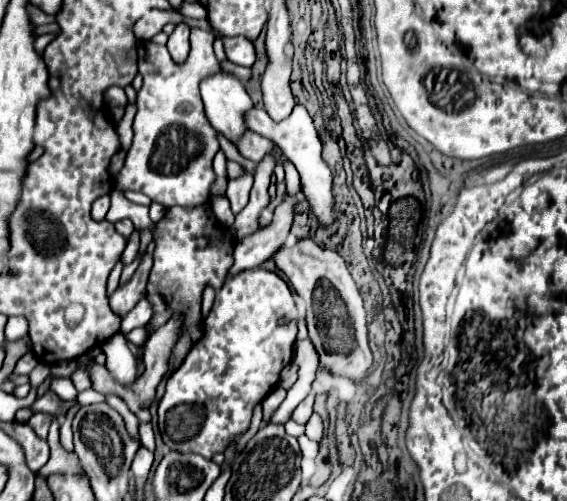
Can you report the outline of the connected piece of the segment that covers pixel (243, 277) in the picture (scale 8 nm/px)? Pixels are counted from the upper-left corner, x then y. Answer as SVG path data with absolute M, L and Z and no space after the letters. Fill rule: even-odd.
M256 268L226 280L216 294L210 316L204 320L204 336L196 342L196 346L192 346L182 366L172 372L166 382L166 392L158 404L162 440L168 450L212 458L214 454L224 452L238 436L242 436L250 428L254 406L278 386L282 368L290 364L296 332L298 310L288 284L278 274ZM280 318L286 318L288 322L280 324Z

